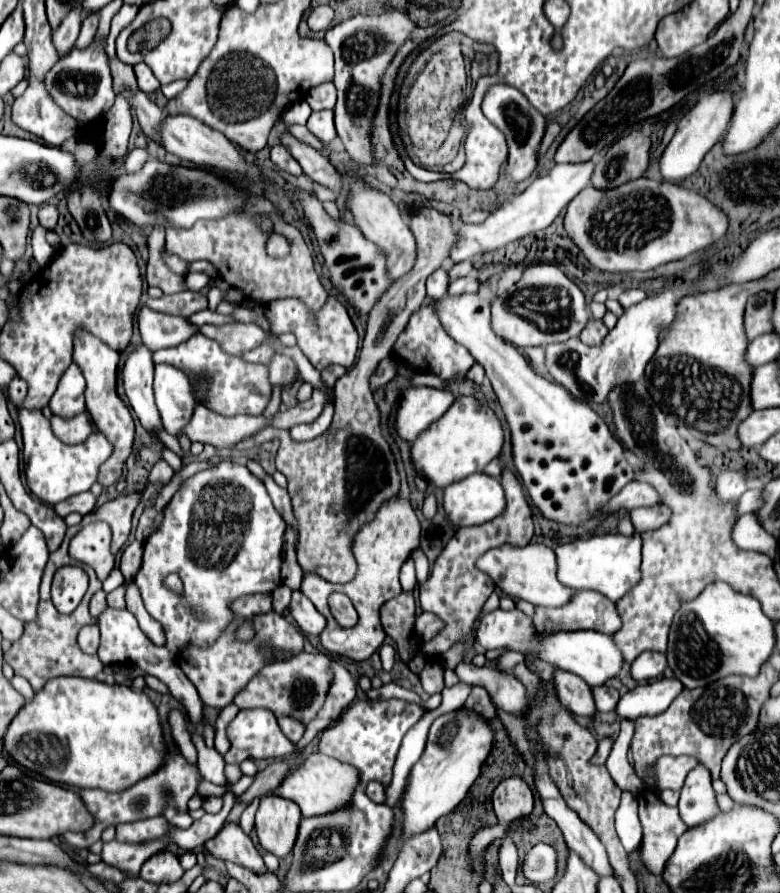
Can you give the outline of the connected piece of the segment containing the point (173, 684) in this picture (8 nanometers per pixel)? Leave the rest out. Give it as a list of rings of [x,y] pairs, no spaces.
[[[106,607],[104,613],[98,617],[98,625],[100,625],[100,649],[98,649],[98,657],[106,663],[106,665],[114,665],[114,663],[132,663],[136,667],[140,667],[144,673],[158,677],[168,689],[170,693],[184,705],[190,723],[192,725],[200,725],[202,723],[202,701],[196,693],[196,687],[188,681],[188,677],[184,677],[184,671],[176,665],[176,657],[166,649],[166,647],[156,647],[140,629],[136,617],[132,613],[128,613],[128,609],[114,609],[114,607]]]

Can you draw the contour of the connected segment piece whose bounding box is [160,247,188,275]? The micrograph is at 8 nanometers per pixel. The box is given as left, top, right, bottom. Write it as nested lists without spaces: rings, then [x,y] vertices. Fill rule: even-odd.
[[[162,247],[160,255],[162,255],[164,263],[166,263],[166,265],[168,265],[168,267],[170,267],[174,273],[178,273],[178,275],[186,275],[186,273],[188,273],[188,261],[184,261],[184,259],[176,257],[174,253],[170,255],[170,253],[166,251],[166,247]]]

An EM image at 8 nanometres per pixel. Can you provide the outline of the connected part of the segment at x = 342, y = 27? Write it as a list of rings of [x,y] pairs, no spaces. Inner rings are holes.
[[[376,7],[370,13],[360,13],[326,31],[324,41],[330,45],[336,61],[336,75],[334,75],[334,85],[338,91],[338,101],[334,107],[336,131],[348,155],[358,165],[372,163],[372,147],[368,137],[370,137],[370,123],[374,117],[374,109],[380,97],[380,77],[388,67],[388,63],[392,61],[398,47],[410,37],[414,27],[416,25],[404,13],[396,9],[382,13]]]

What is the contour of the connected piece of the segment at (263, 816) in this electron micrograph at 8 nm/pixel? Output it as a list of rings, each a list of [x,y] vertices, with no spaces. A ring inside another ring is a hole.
[[[266,795],[256,811],[256,835],[264,851],[286,859],[296,843],[302,813],[294,801]]]

